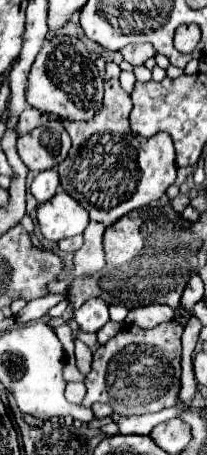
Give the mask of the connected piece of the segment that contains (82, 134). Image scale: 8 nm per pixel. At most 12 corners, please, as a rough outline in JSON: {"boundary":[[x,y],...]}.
{"boundary":[[106,82],[58,166],[106,226],[176,180],[170,134],[132,136],[130,94]]}

